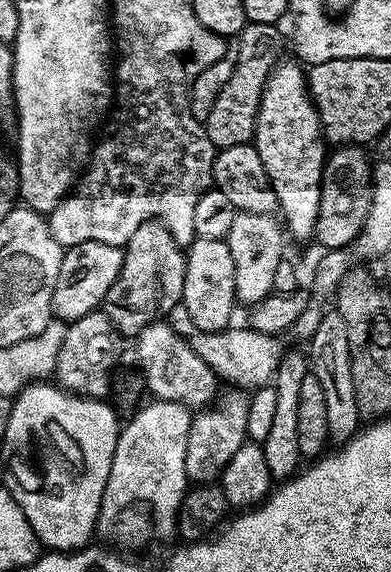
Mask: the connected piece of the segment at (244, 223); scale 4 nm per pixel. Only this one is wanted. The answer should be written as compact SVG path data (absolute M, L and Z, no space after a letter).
M243 210L237 213L231 224L227 241L231 248L231 260L235 260L235 292L238 303L246 302L246 307L249 308L262 302L268 294L274 293L275 272L286 257L287 238L283 233L282 223L275 219L273 214L256 214Z

